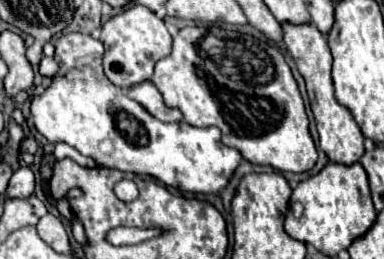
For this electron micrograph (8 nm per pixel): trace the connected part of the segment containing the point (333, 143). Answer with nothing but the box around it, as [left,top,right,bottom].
[283,26,365,164]

